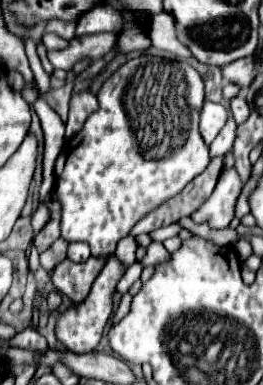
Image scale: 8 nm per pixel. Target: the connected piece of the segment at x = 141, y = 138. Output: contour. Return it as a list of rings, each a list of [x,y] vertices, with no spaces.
[[[141,55],[141,57],[133,57],[129,59],[125,65],[121,65],[99,89],[97,93],[97,101],[99,101],[99,109],[93,111],[87,121],[83,123],[83,129],[65,141],[63,151],[57,157],[55,163],[55,193],[63,205],[61,211],[61,237],[71,241],[85,241],[91,247],[91,255],[93,257],[107,257],[113,255],[119,239],[123,239],[125,235],[129,235],[131,227],[149,211],[153,211],[155,207],[159,207],[159,203],[175,197],[191,179],[195,179],[199,173],[203,173],[203,169],[209,165],[209,147],[205,145],[205,141],[199,135],[199,113],[205,101],[203,95],[203,79],[201,75],[185,61],[173,61],[173,59],[163,59],[163,57],[153,57],[153,55]]]

